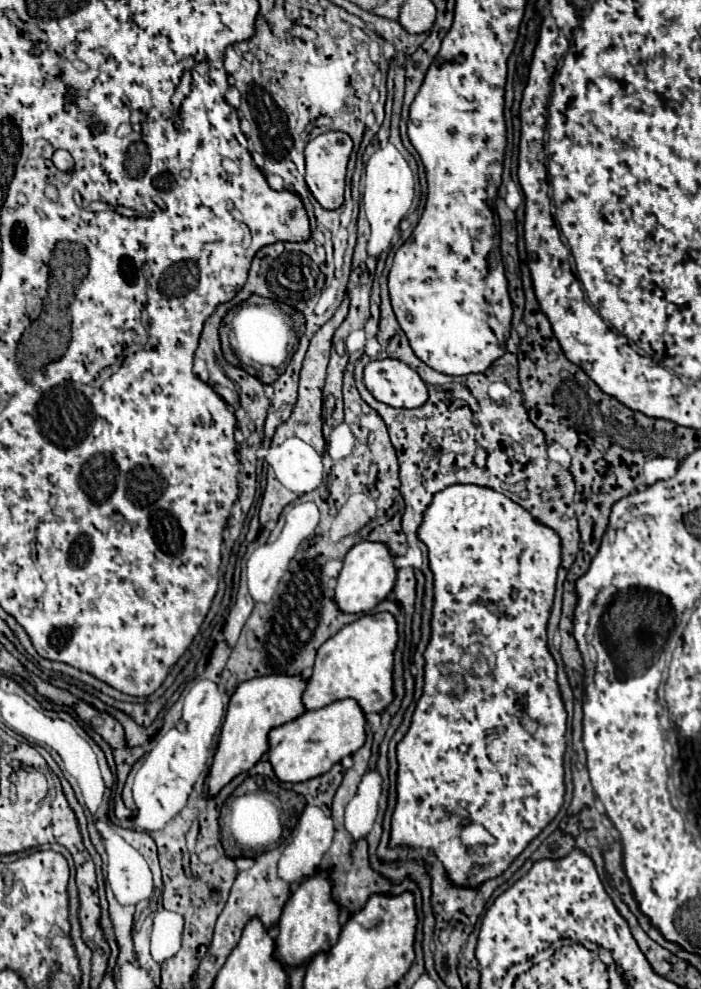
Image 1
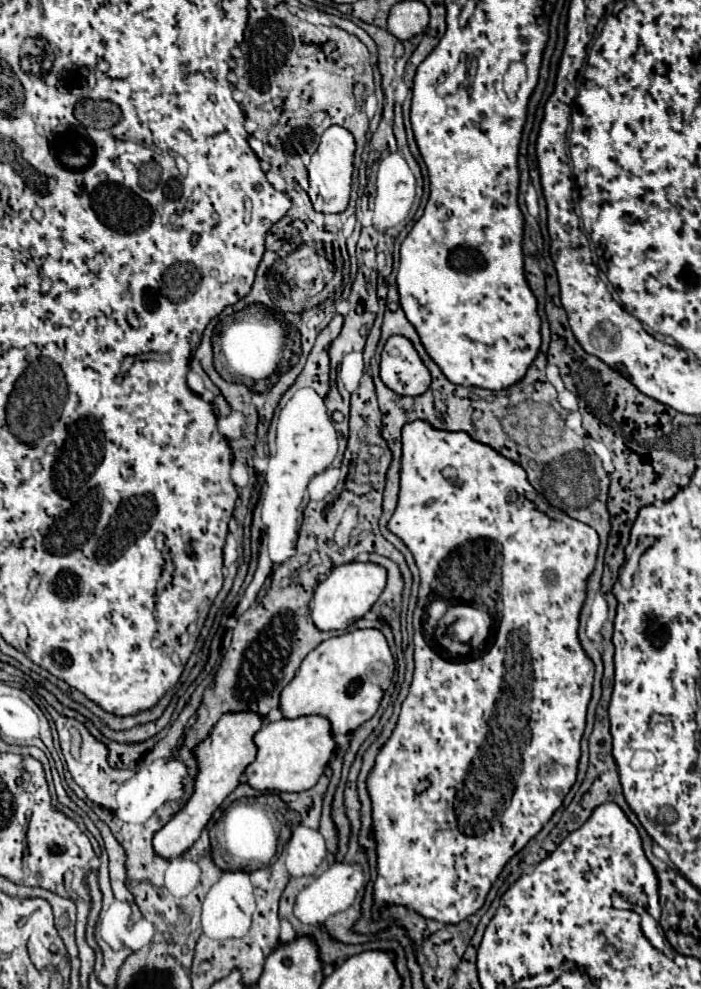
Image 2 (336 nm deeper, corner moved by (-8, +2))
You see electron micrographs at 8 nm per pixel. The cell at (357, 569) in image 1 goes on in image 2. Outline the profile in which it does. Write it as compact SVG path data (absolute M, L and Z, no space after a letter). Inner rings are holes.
M346 563L346 565L334 567L332 573L320 581L310 601L314 625L318 625L318 629L322 631L348 629L352 623L362 619L372 609L372 605L376 603L376 599L386 587L386 577L388 577L386 569L376 563Z

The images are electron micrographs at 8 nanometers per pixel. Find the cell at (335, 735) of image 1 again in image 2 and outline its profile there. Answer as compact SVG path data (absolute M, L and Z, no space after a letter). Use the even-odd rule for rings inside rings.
M322 715L266 721L254 735L258 747L256 759L246 767L248 785L260 791L308 791L312 789L326 769L326 763L336 751L332 725Z

